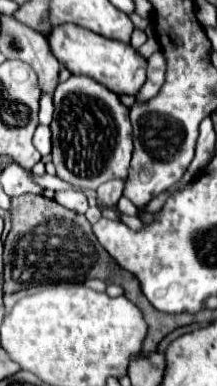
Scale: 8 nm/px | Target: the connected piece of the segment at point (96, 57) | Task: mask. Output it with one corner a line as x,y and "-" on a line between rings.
73,23
53,27
51,33
47,35
47,41
49,41
51,53
57,57
57,61
61,61
73,75
87,75
117,95
121,95
121,93
135,95
139,91
139,87
145,83
147,61
143,57
139,57
131,45
123,45
119,41
105,39
105,37
101,37
93,31
87,31
83,27
77,27

